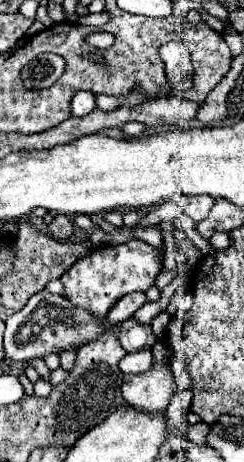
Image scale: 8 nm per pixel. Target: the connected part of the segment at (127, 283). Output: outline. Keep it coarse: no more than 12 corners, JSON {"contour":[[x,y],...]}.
{"contour":[[101,246],[63,276],[65,298],[101,322],[125,294],[147,292],[159,250]]}

